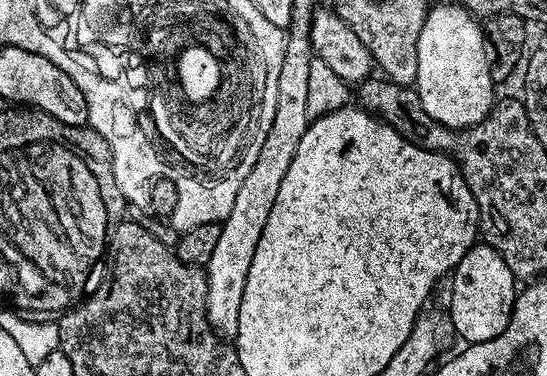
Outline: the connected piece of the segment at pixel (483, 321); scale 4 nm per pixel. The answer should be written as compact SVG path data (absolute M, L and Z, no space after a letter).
M477 242L458 262L450 274L452 280L452 301L446 307L452 331L464 339L465 345L490 342L506 330L512 317L512 307L518 295L518 281L515 274L502 262L502 254L488 244Z

